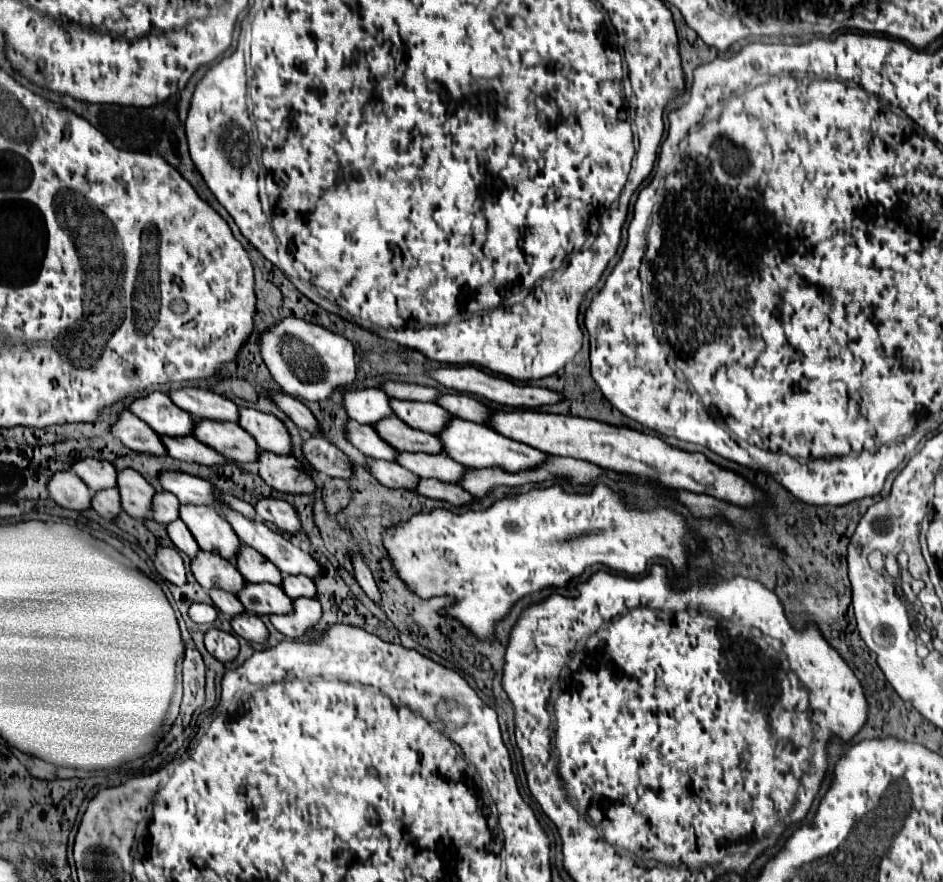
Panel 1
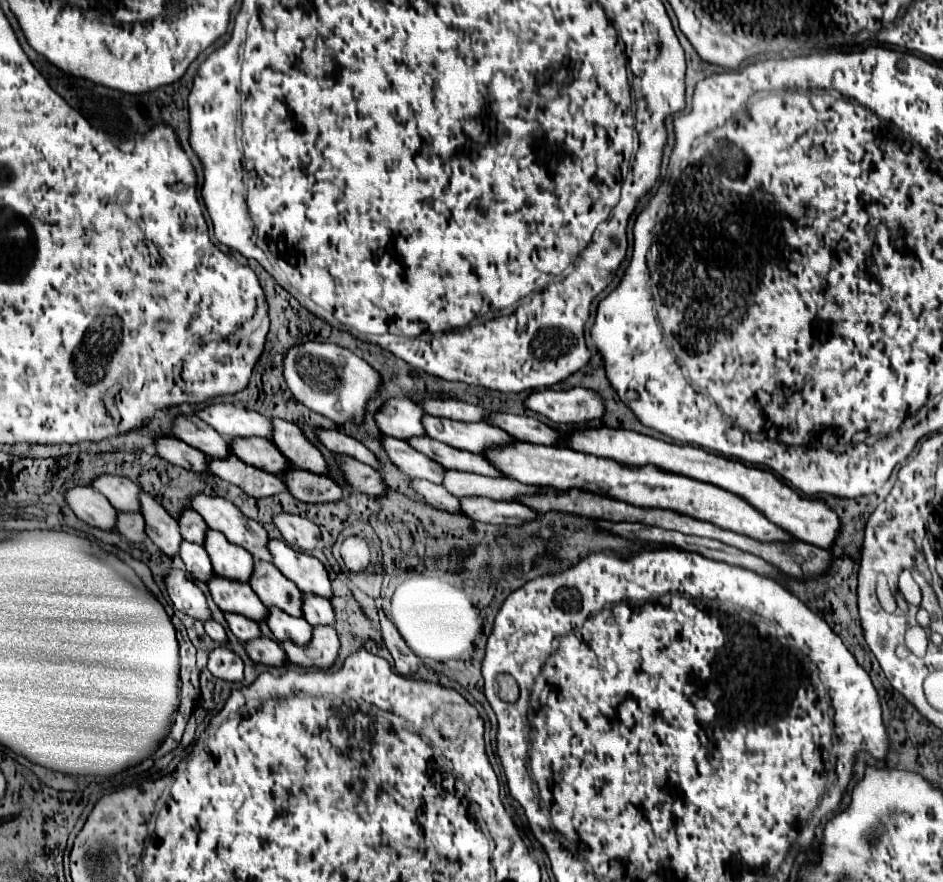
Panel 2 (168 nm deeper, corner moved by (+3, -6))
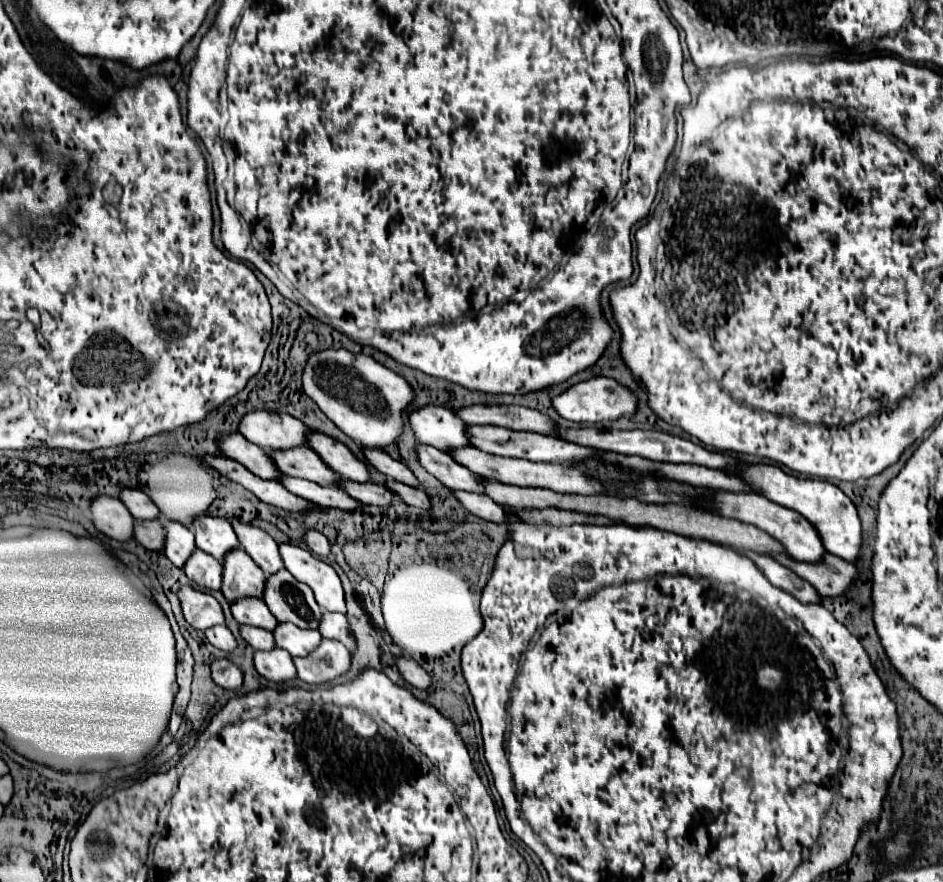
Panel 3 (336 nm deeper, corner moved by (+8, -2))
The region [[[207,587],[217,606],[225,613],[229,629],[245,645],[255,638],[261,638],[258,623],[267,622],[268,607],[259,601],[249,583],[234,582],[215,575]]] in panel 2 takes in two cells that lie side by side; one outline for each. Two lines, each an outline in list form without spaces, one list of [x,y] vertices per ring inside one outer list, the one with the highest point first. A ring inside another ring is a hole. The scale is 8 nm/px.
[[[215,575],[207,582],[210,594],[223,613],[245,616],[254,622],[267,622],[268,607],[259,601],[249,583],[234,582]]]
[[[225,613],[225,619],[228,622],[229,629],[234,636],[245,645],[247,642],[255,638],[261,638],[262,631],[258,627],[258,623],[254,622],[240,614]]]

